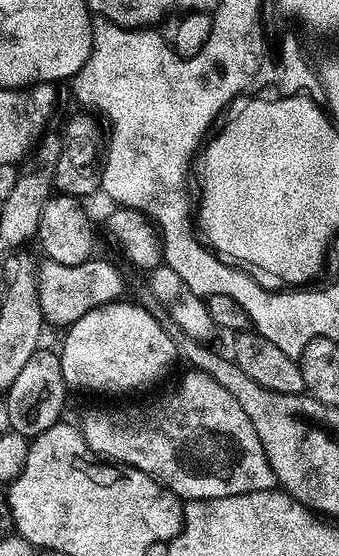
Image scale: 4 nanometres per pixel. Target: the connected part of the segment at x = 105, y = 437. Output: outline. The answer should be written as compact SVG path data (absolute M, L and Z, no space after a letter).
M187 369L184 372L183 380L176 385L175 391L153 400L151 407L143 407L140 411L89 412L81 424L88 448L104 460L124 467L135 467L153 476L184 501L276 490L275 474L265 457L265 449L261 449L261 440L257 438L249 417L245 417L241 410L241 405L237 405L237 400L203 371Z

